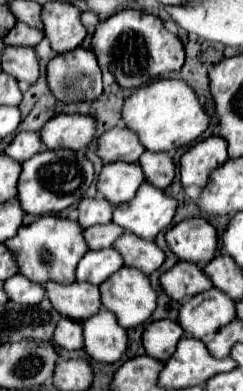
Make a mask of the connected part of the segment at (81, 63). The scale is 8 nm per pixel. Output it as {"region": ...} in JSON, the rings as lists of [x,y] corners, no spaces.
{"region":[[[77,47],[69,53],[55,55],[47,65],[47,85],[63,103],[97,99],[103,87],[95,53]]]}

